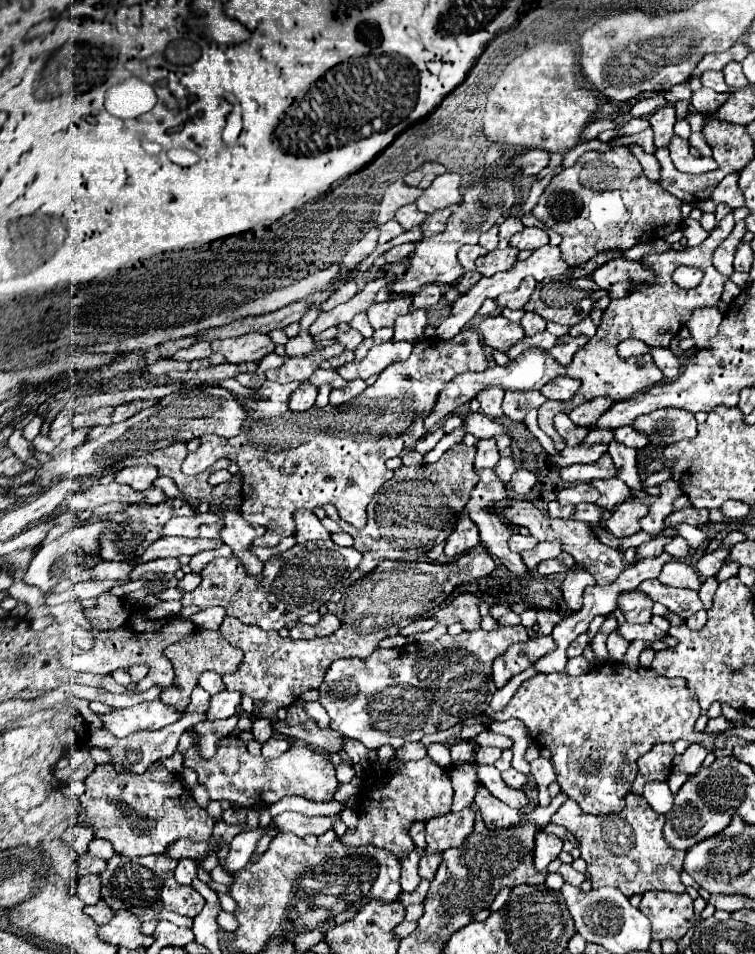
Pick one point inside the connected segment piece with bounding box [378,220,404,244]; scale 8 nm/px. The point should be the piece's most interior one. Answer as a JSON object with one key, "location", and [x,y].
{"location":[390,230]}

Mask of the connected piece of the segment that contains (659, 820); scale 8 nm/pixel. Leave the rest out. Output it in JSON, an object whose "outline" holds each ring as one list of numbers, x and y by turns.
{"outline":[[626,794,626,808,620,814,606,814,604,818,586,814,576,802,566,800,552,816,552,824,564,826,580,840,580,852,588,864,592,888,614,886,628,898,648,890,666,890,674,894,686,892,686,886,680,882,684,852,672,850,666,844,662,836,664,816,656,814,646,798]]}

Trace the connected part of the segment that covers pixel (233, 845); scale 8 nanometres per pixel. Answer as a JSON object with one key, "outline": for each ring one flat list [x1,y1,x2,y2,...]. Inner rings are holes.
{"outline":[[256,828,254,830,238,834,232,842,230,842,230,852,224,860,220,860,220,866,224,868,224,872,232,872,232,870,242,870,256,847,256,840,266,832,268,828]]}

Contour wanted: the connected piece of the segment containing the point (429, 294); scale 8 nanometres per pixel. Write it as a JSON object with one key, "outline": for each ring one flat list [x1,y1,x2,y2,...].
{"outline":[[428,284,428,286,420,288,420,292,416,292,416,294,412,296,412,306,414,306,414,308,422,308,422,310,426,310,426,308,434,306,440,298,442,298,440,286,436,286,436,284]]}

